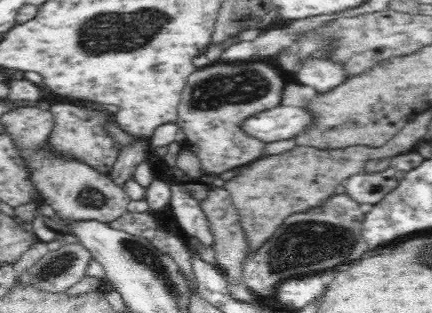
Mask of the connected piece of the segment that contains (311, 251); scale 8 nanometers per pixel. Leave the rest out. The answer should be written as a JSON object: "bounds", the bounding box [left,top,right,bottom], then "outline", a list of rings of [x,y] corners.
{"bounds":[242,194,367,295],"outline":[[[333,194],[320,207],[287,217],[275,234],[263,243],[263,247],[249,252],[242,261],[242,278],[257,295],[274,295],[274,287],[279,281],[289,277],[307,275],[311,271],[321,271],[345,261],[359,259],[367,243],[362,235],[362,223],[367,209],[355,204],[346,194]]]}

